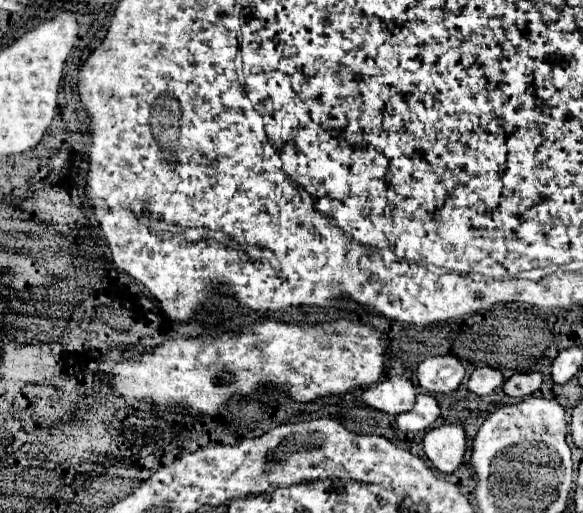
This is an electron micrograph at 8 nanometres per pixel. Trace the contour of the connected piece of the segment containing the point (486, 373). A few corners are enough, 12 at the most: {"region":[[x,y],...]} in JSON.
{"region":[[490,366],[474,368],[468,390],[480,396],[504,384],[502,372]]}

